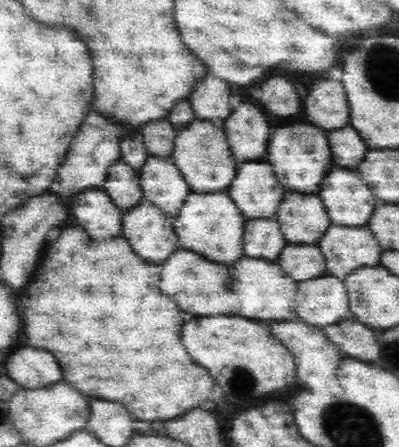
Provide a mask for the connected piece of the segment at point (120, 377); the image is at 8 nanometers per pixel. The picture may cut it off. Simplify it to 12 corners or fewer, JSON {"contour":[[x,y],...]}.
{"contour":[[122,234],[45,246],[24,336],[133,421],[208,400],[188,321]]}

